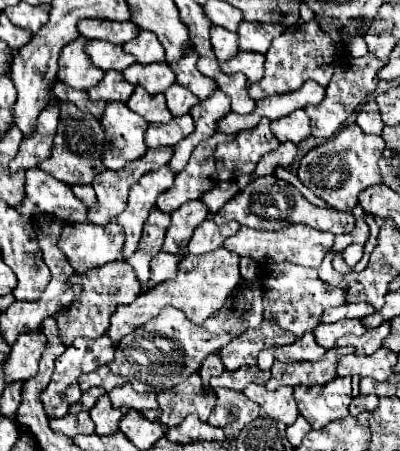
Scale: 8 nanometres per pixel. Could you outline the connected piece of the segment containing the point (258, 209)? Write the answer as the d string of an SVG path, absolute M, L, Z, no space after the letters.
M260 176L252 180L244 190L240 190L214 214L214 220L220 224L228 220L236 220L242 226L256 228L256 230L282 230L284 226L290 226L290 224L306 224L310 228L328 230L332 234L348 234L354 230L352 212L332 212L332 210L316 208L298 192L296 186L276 176Z

